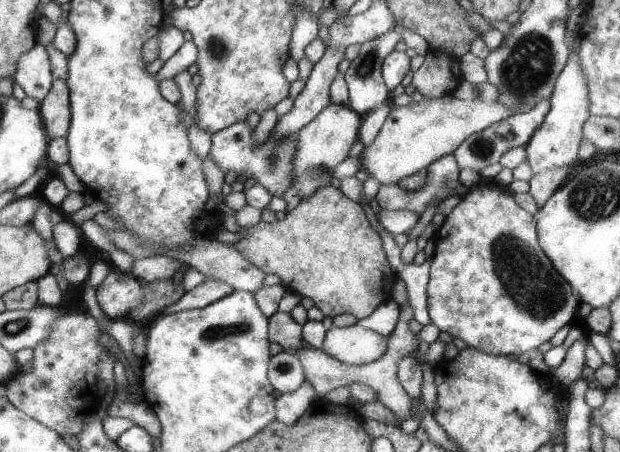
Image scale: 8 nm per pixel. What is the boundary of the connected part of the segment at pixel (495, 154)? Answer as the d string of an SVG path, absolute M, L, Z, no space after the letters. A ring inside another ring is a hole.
M544 99L539 101L529 112L509 115L507 118L501 119L499 122L494 122L484 128L482 131L473 133L468 136L452 153L457 161L460 170L469 169L475 172L480 172L483 168L500 162L500 156L505 154L505 151L515 147L526 146L531 140L533 133L538 126L544 121L545 115L549 112L550 101Z

